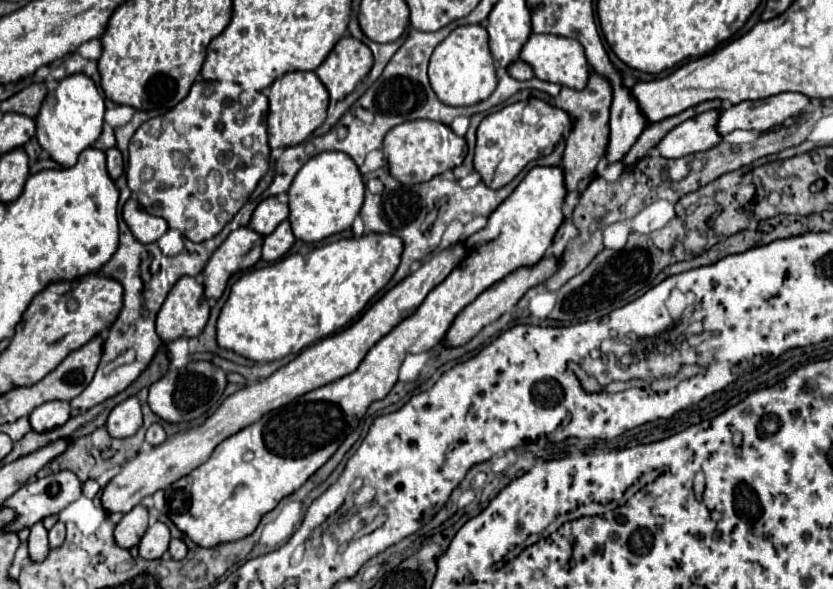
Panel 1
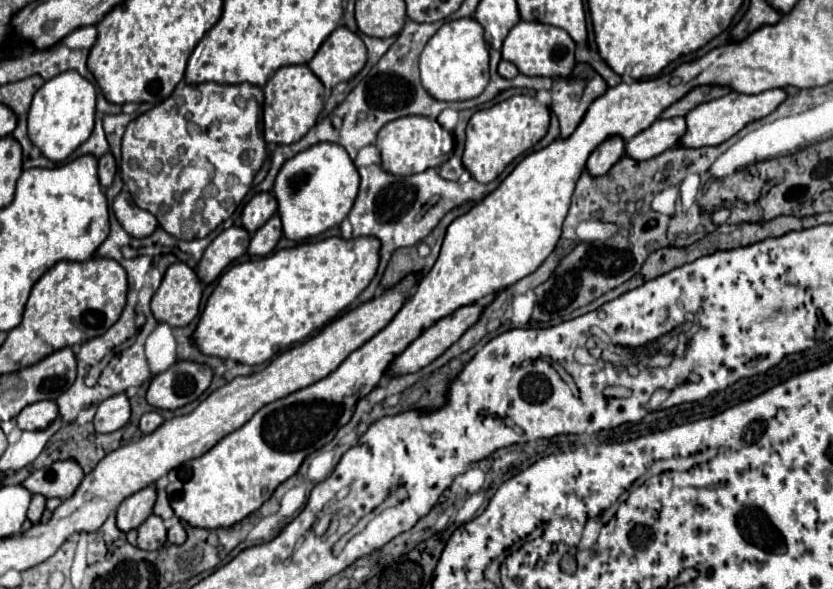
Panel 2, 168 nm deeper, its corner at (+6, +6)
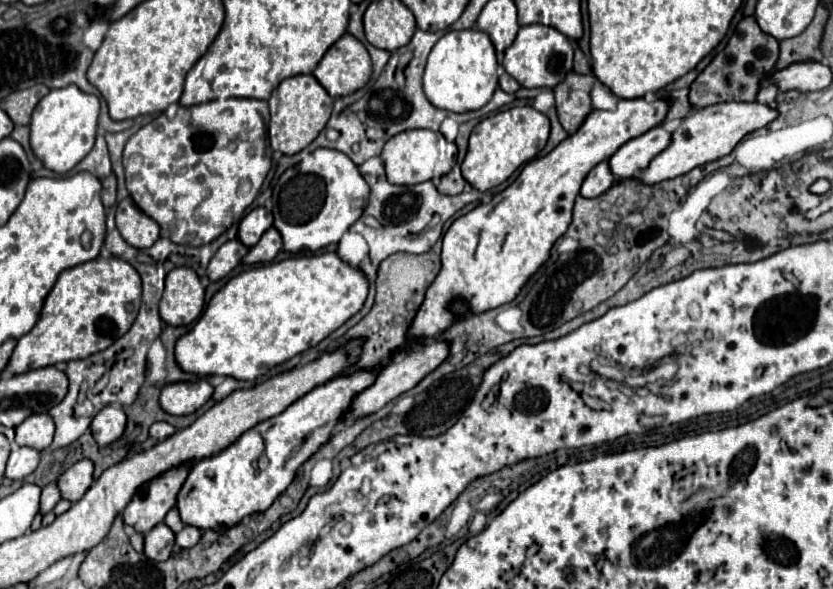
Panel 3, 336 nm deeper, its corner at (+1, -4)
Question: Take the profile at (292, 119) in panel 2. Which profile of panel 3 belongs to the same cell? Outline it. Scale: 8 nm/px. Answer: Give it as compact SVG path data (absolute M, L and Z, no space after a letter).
M311 74L285 78L269 98L270 120L267 125L268 139L273 150L283 154L297 154L307 148L319 132L325 128L333 110L333 98Z

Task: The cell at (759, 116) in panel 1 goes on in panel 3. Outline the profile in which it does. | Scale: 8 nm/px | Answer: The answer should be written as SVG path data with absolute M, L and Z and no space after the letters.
M723 102L723 104L705 106L703 110L701 110L701 108L695 108L693 114L687 116L687 118L683 118L681 126L671 134L669 146L667 146L661 154L657 154L657 156L649 162L649 166L647 166L637 178L639 178L641 184L649 184L649 186L651 186L651 184L659 184L659 182L663 182L663 180L671 180L671 178L683 176L683 174L687 174L689 170L693 170L693 168L697 168L697 166L703 166L703 164L707 164L707 162L713 162L713 160L719 160L719 158L731 154L731 150L737 146L737 142L739 142L743 136L747 136L747 134L751 134L751 132L755 132L755 130L759 130L759 128L765 128L765 126L767 126L769 122L773 122L775 118L777 118L777 110L773 110L773 108L765 106L765 104L759 104L759 102Z

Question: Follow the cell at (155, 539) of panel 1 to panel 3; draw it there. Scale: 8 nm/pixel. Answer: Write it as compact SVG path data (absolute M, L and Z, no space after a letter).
M157 524L145 534L145 556L151 560L167 560L175 546L175 534L167 524Z

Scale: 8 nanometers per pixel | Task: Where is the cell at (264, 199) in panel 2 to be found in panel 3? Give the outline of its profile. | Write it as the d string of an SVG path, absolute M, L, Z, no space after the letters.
M253 208L239 224L239 240L245 246L255 246L265 230L269 230L273 224L273 216L265 208Z

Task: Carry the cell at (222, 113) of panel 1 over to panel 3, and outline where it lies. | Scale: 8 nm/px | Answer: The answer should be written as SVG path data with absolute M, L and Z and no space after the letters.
M227 98L227 100L213 100L213 102L205 102L205 104L197 104L197 106L179 106L177 114L173 120L167 120L165 114L161 114L159 118L155 118L151 124L143 126L137 134L133 134L123 150L123 168L125 168L125 176L127 176L127 190L131 194L131 198L135 200L135 204L149 214L149 218L153 218L161 228L169 230L171 240L175 244L185 244L185 246L203 246L209 244L211 240L215 240L217 236L221 236L233 222L239 222L245 214L245 210L251 206L251 202L257 198L261 184L263 184L263 176L267 176L269 168L271 168L271 154L269 154L269 146L267 146L267 128L261 116L261 108L265 108L267 102L261 100L251 100L251 98Z

